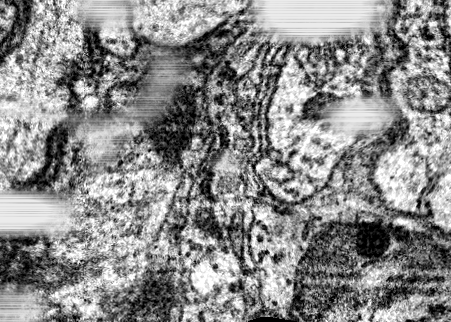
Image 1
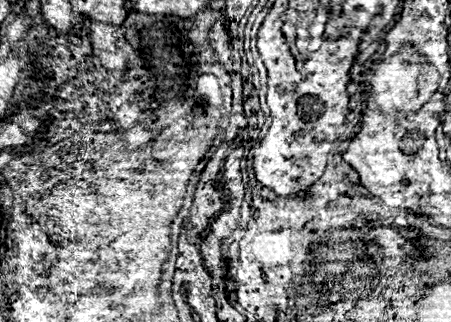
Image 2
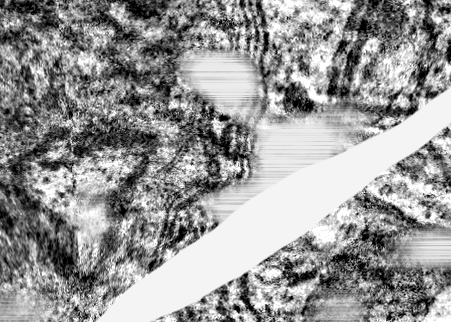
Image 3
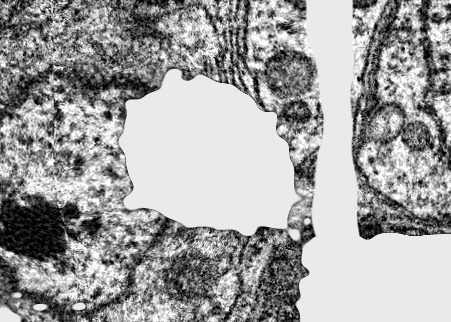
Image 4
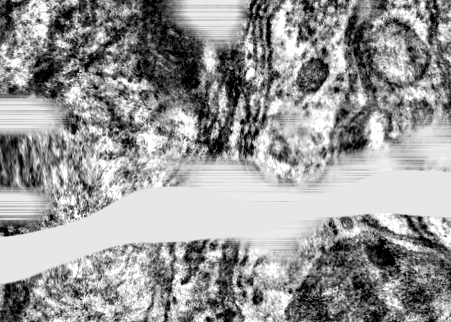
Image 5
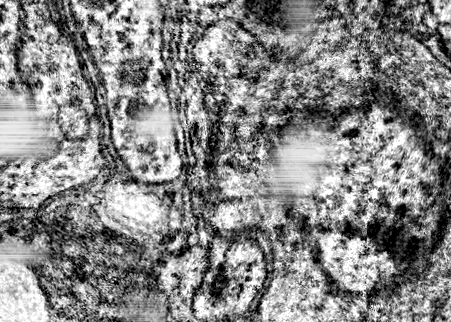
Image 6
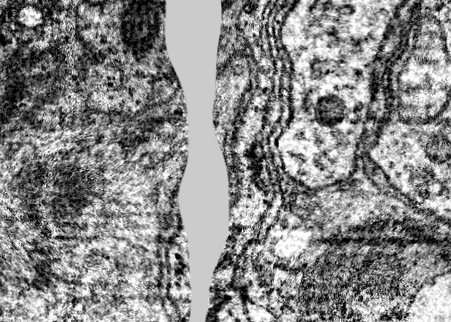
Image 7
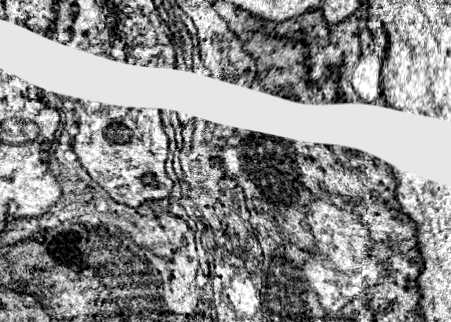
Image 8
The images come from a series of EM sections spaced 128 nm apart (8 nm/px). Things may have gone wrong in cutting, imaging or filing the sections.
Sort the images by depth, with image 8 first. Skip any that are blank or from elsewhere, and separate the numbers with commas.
8, 1, 5, 2, 7, 3, 6, 4

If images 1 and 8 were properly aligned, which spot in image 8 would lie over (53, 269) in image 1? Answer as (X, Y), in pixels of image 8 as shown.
(391, 299)

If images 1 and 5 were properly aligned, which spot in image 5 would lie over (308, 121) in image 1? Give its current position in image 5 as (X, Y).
(303, 91)

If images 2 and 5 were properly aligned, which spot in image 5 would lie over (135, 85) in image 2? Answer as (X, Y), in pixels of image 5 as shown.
(127, 37)

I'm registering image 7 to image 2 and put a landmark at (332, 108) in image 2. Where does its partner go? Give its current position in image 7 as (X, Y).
(356, 111)

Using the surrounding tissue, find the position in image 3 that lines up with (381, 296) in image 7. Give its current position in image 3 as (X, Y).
(397, 309)

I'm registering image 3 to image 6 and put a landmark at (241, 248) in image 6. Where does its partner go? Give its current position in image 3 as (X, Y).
(196, 217)

